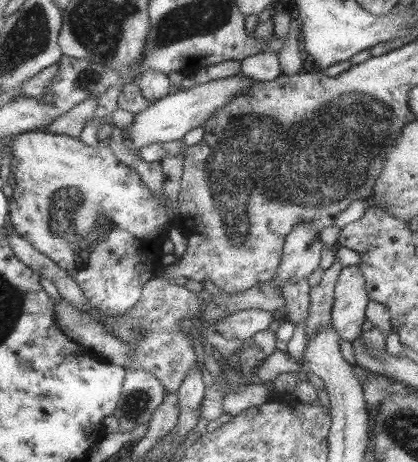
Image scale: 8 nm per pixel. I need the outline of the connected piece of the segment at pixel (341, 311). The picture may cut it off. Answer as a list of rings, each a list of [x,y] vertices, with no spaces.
[[[358,266],[341,270],[334,289],[332,327],[343,341],[351,341],[363,333],[362,323],[370,302],[366,281]]]

